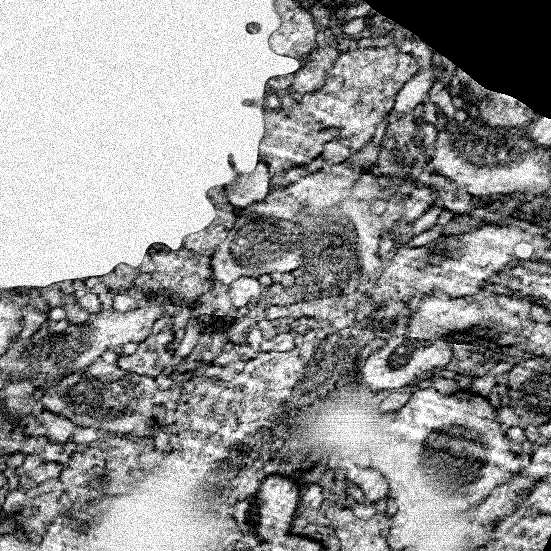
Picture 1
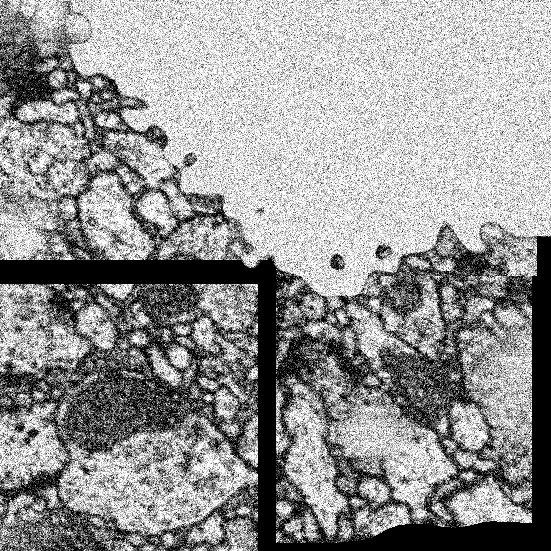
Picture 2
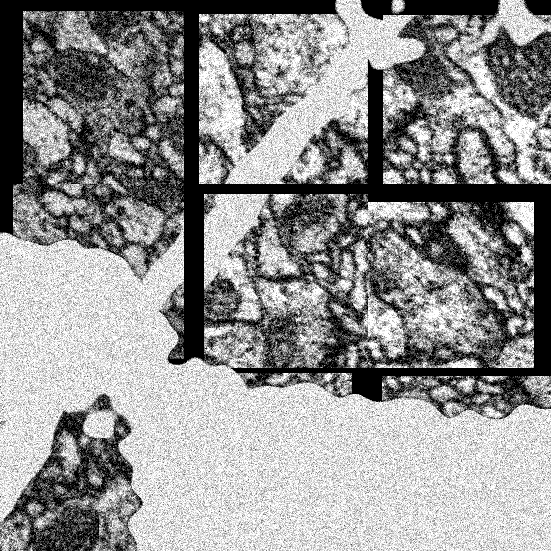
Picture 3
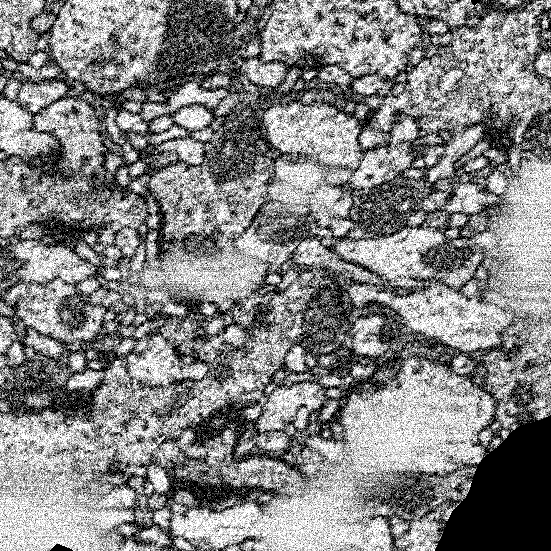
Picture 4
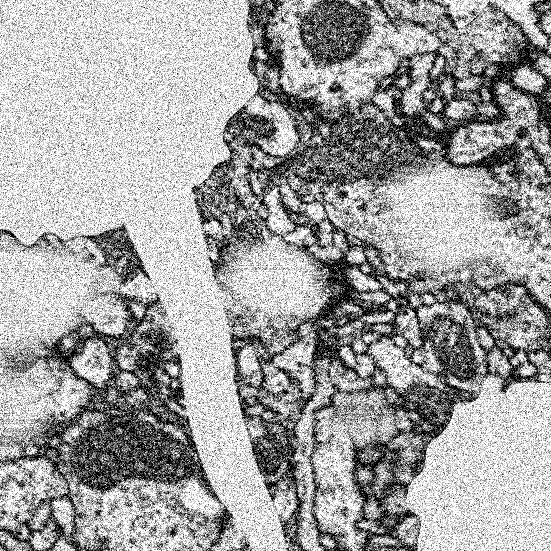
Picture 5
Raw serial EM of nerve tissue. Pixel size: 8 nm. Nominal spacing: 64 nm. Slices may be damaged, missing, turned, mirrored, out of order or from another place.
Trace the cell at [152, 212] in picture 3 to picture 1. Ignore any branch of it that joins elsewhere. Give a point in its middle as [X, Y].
[329, 185]

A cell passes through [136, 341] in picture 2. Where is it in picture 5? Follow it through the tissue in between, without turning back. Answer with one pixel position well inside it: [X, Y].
[126, 381]

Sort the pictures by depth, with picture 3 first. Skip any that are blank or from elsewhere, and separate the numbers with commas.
3, 4, 2, 5, 1

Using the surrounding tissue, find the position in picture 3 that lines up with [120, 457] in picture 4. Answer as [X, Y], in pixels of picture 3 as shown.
[486, 314]

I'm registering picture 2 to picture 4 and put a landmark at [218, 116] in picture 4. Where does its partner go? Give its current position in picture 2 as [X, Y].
[161, 336]

